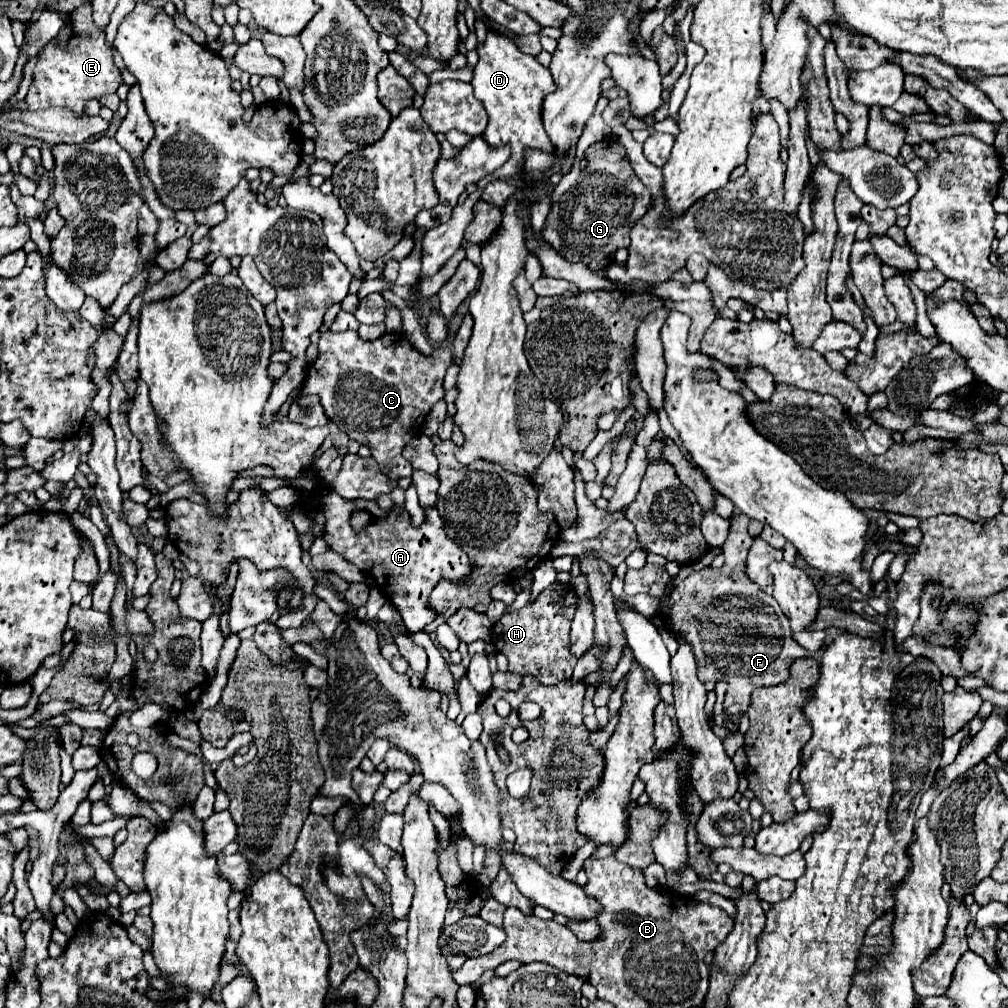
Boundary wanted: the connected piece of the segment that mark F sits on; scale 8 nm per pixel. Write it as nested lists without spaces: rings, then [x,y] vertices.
[[[734,515],[730,521],[730,535],[722,545],[726,555],[726,563],[722,569],[714,569],[714,575],[690,573],[686,579],[676,583],[674,591],[660,601],[660,617],[664,625],[674,633],[678,643],[690,643],[694,649],[694,657],[698,663],[698,679],[702,683],[708,681],[724,681],[728,683],[724,713],[738,715],[746,713],[752,703],[752,691],[756,687],[774,687],[784,683],[790,677],[790,665],[796,659],[808,659],[810,653],[802,649],[794,639],[788,625],[788,617],[782,613],[776,599],[766,595],[756,583],[746,575],[746,555],[752,547],[752,537],[748,537],[748,517]]]

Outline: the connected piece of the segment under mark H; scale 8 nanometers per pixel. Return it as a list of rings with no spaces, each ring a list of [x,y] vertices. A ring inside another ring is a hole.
[[[568,589],[552,593],[544,591],[532,605],[526,605],[514,613],[504,613],[502,619],[492,627],[492,643],[498,653],[504,653],[508,657],[510,673],[532,675],[542,685],[556,685],[572,677],[576,657],[568,653],[568,637],[570,637],[570,623],[578,605],[572,603],[572,609],[568,609],[566,593]],[[546,627],[548,627],[548,641],[538,641],[540,633],[546,631]]]

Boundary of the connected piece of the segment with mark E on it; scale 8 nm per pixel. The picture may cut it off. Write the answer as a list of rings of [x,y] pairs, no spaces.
[[[84,5],[62,17],[68,19],[66,27],[44,47],[34,67],[34,81],[26,95],[26,105],[32,111],[48,109],[48,105],[52,105],[82,113],[84,103],[90,97],[100,99],[100,95],[114,93],[122,85],[120,69],[112,61],[112,49],[106,45],[104,33],[92,25],[92,5]]]

